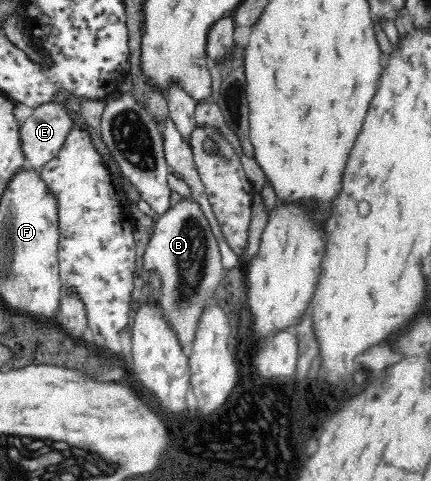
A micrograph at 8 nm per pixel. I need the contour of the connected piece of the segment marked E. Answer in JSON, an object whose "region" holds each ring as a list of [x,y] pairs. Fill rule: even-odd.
{"region":[[[53,101],[35,108],[21,127],[21,147],[27,165],[40,170],[63,148],[73,130],[70,104]]]}

